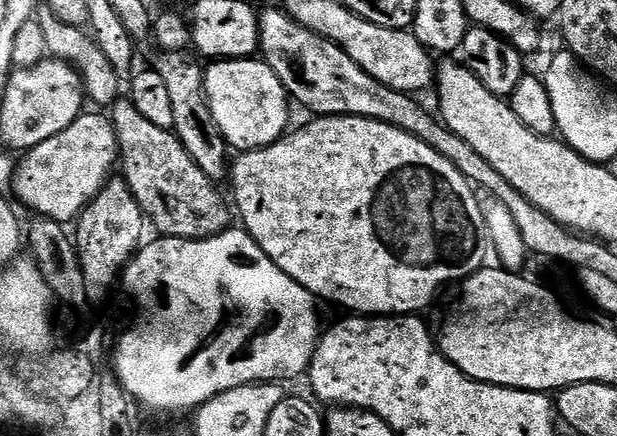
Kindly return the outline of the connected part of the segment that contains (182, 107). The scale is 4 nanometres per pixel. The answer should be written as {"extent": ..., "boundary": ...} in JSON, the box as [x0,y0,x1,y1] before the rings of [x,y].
{"extent":[152,51,228,182],"boundary":[[[159,51],[157,55],[158,57],[152,61],[152,67],[168,85],[168,95],[176,117],[172,131],[208,178],[215,182],[225,181],[228,176],[228,145],[220,126],[216,126],[216,118],[212,118],[212,110],[208,106],[203,65],[198,65],[199,61],[186,52]]]}

